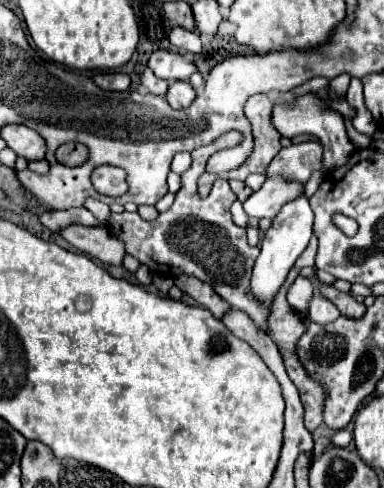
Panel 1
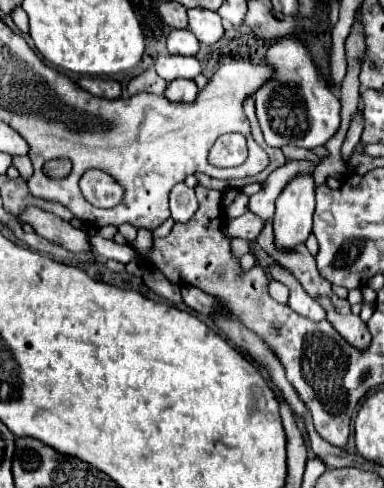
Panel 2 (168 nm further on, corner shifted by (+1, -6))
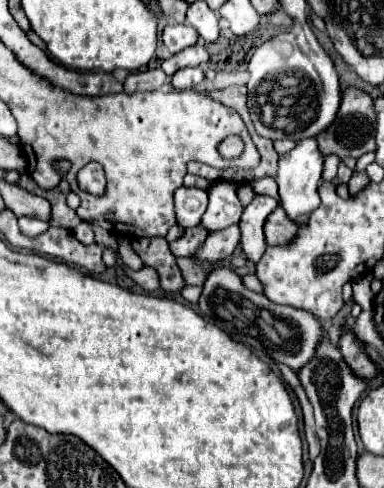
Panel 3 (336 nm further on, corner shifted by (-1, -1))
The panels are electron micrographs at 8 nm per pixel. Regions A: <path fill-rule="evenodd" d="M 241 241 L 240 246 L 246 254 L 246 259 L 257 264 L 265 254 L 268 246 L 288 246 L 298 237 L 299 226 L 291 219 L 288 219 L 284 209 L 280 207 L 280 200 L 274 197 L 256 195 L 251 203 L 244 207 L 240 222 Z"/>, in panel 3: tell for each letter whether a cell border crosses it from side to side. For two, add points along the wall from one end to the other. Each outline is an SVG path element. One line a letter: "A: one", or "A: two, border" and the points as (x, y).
A: two, border (279, 207), (266, 218), (263, 226), (264, 241), (267, 246)

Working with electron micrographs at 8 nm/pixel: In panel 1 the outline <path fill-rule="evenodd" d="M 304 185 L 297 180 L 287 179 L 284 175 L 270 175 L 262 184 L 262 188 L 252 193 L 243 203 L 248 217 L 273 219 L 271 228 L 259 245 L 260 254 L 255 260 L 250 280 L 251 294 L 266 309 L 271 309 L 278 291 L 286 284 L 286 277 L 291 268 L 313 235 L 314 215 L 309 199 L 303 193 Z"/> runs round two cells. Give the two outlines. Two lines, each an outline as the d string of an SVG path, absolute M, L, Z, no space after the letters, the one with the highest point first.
M284 175L267 176L262 188L244 201L243 208L248 217L273 219L283 204L303 194L304 185L297 180L287 179Z
M304 193L299 198L283 204L278 215L273 218L271 228L265 233L259 245L260 254L255 260L250 280L251 294L262 307L271 309L278 291L286 284L286 277L313 235L313 221L312 207Z

